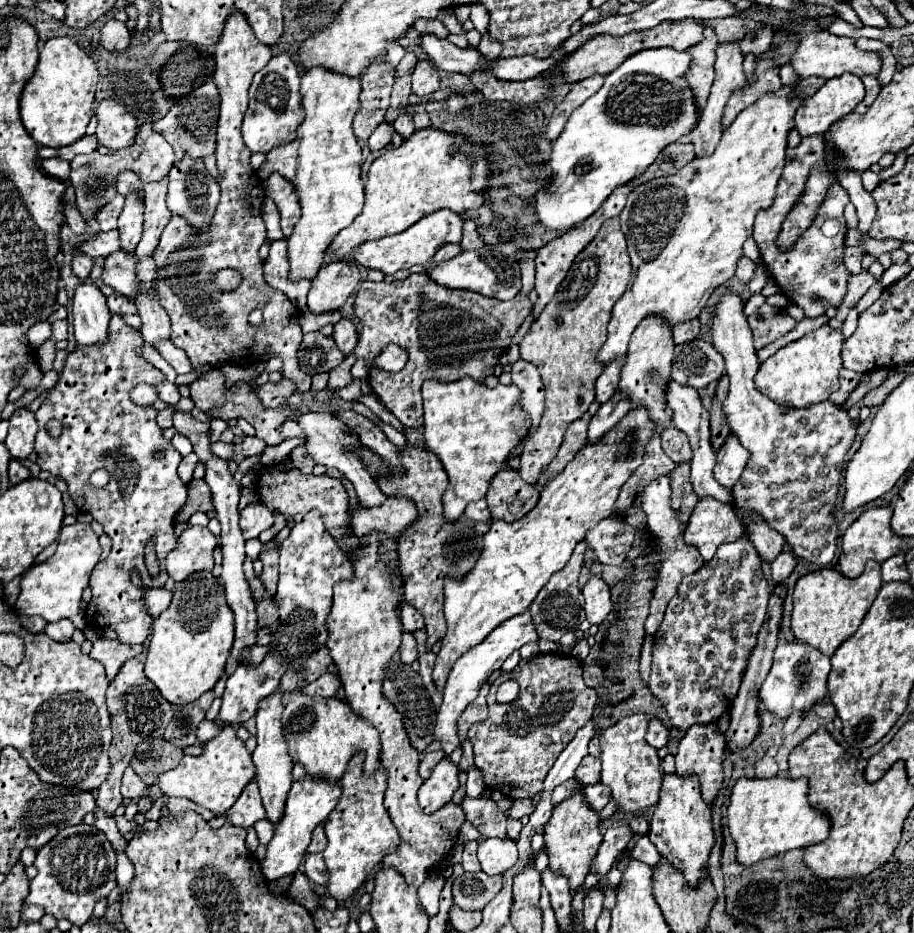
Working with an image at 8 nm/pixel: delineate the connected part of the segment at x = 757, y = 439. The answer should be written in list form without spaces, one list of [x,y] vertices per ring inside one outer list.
[[[731,287],[723,289],[719,303],[713,311],[711,337],[713,337],[713,347],[725,359],[725,371],[731,381],[729,395],[723,403],[723,411],[731,425],[731,433],[735,433],[741,445],[751,451],[751,459],[739,483],[733,487],[735,507],[743,507],[759,513],[775,531],[779,531],[787,539],[787,543],[791,545],[797,557],[803,557],[815,565],[827,565],[835,555],[835,541],[837,541],[837,527],[831,511],[837,503],[837,487],[843,471],[841,465],[845,461],[847,449],[855,439],[857,427],[853,427],[843,407],[833,405],[829,401],[817,403],[809,409],[791,409],[789,415],[783,415],[775,401],[767,399],[761,391],[757,391],[753,377],[759,369],[759,361],[755,357],[751,329],[749,329],[747,317],[743,315],[743,301]]]

